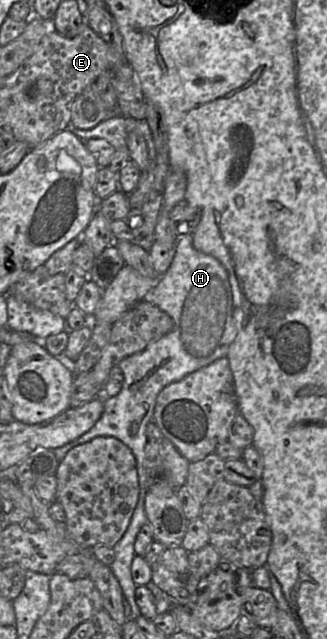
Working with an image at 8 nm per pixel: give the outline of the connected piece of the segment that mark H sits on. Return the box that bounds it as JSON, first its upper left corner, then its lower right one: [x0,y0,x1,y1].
[54,235,236,616]

